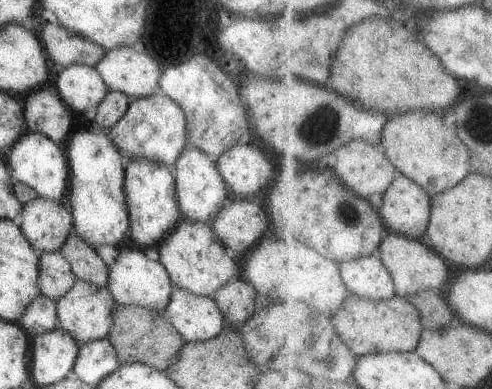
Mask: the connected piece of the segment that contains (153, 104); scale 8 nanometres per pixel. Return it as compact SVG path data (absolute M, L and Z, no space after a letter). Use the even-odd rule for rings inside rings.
M161 92L147 98L131 100L127 112L109 129L108 134L117 150L121 152L125 168L131 160L147 158L173 170L177 158L189 146L185 113L177 102L173 102Z

